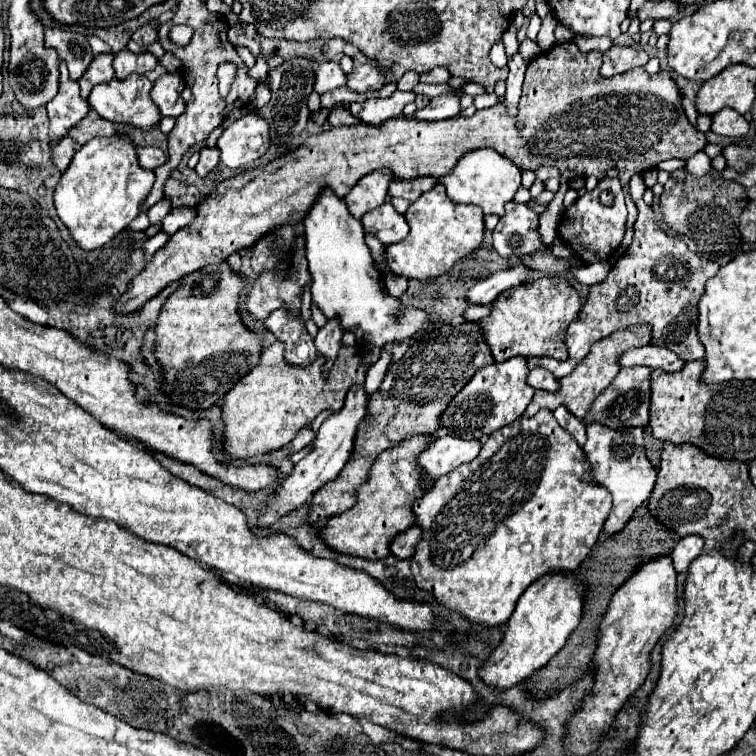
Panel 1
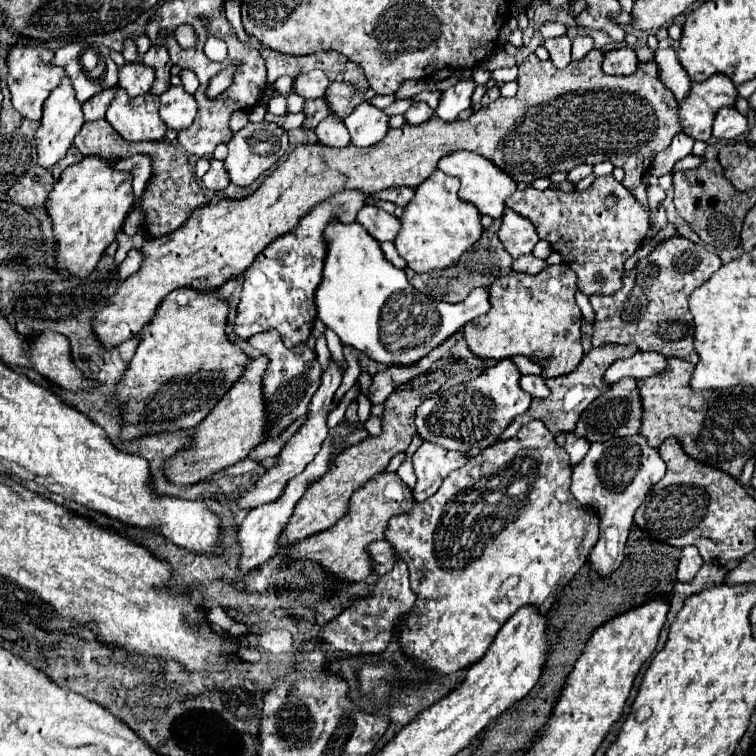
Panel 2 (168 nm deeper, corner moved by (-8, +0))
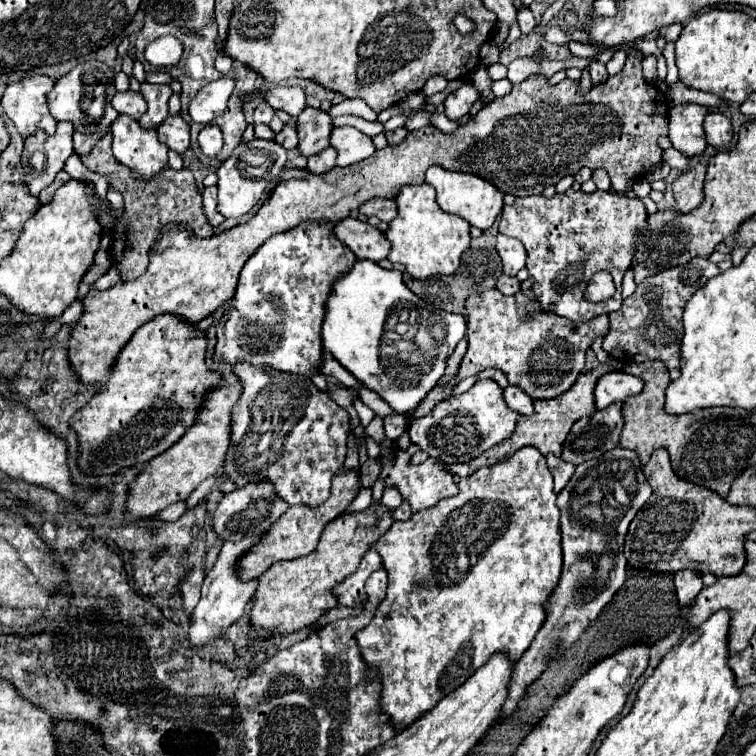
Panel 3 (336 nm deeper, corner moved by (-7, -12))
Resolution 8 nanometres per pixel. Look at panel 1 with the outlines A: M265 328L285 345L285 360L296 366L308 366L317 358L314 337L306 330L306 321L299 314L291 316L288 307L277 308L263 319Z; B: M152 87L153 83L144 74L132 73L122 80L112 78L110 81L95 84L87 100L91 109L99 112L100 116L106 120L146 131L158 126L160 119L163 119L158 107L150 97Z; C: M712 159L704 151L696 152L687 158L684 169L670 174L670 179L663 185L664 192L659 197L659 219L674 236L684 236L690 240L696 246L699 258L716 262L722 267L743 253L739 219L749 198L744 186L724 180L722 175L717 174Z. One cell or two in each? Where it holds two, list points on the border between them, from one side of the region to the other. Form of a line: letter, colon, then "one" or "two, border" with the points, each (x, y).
A: one
B: one
C: two, border (682, 169), (697, 176), (716, 174)

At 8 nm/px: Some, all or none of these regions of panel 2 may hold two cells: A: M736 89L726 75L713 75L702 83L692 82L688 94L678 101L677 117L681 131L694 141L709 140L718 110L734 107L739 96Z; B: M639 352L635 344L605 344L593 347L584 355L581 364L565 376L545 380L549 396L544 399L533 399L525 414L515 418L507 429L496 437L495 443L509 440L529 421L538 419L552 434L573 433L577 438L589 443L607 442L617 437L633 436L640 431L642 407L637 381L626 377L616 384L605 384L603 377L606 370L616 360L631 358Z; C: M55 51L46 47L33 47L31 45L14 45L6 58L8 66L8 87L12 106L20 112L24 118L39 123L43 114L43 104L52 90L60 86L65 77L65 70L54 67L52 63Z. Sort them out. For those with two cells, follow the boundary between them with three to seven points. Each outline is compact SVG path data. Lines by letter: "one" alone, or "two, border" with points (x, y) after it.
A: one
B: two, border (609, 385), (581, 412), (573, 432)
C: one

